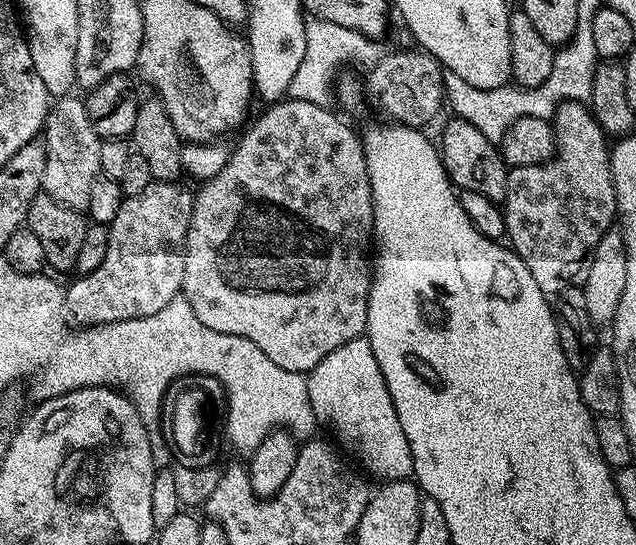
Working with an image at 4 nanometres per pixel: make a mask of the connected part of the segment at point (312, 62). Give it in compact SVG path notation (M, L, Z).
M309 20L305 29L303 62L289 84L287 96L291 100L329 106L330 99L332 101L334 97L336 70L348 62L364 69L371 68L384 55L384 49L381 49L380 45L379 40L366 37L362 32L352 31L351 28L337 26L327 20Z

